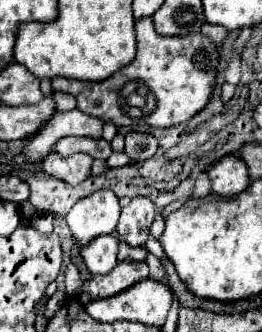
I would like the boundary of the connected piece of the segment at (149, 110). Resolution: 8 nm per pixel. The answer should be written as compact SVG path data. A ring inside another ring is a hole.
M139 18L135 22L135 32L137 56L131 64L101 82L53 78L53 90L73 94L79 110L103 122L113 122L117 128L165 128L187 122L205 108L211 96L219 60L217 46L201 32L189 36L159 36L151 18Z

